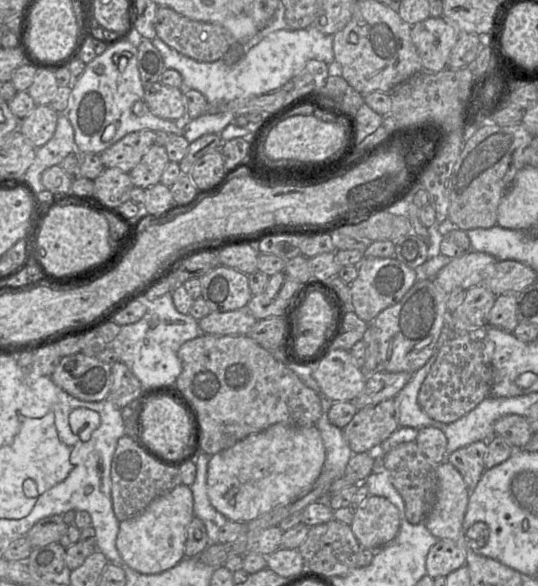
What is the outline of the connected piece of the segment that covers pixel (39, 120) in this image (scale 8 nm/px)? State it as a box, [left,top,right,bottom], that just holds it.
[18,105,59,148]

